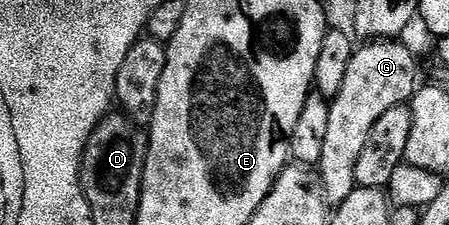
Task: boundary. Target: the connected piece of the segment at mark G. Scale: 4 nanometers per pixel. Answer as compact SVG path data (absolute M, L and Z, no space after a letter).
M375 39L370 43L360 44L349 63L349 71L345 71L345 83L341 83L341 91L331 101L329 131L325 134L325 147L321 150L317 172L323 181L323 193L332 206L338 207L342 201L349 199L349 195L353 195L357 187L357 159L361 159L361 151L365 151L365 143L369 140L369 131L373 131L373 123L377 123L377 119L381 119L381 115L385 115L389 107L410 102L417 92L420 84L419 65L403 43L399 39Z

